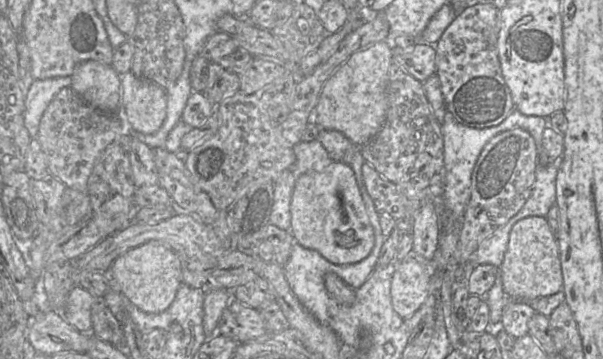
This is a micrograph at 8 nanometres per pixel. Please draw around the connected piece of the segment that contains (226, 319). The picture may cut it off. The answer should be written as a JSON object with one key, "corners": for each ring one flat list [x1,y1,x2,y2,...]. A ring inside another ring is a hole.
{"corners":[[232,299,220,318,217,334,244,343,268,333,260,311]]}

